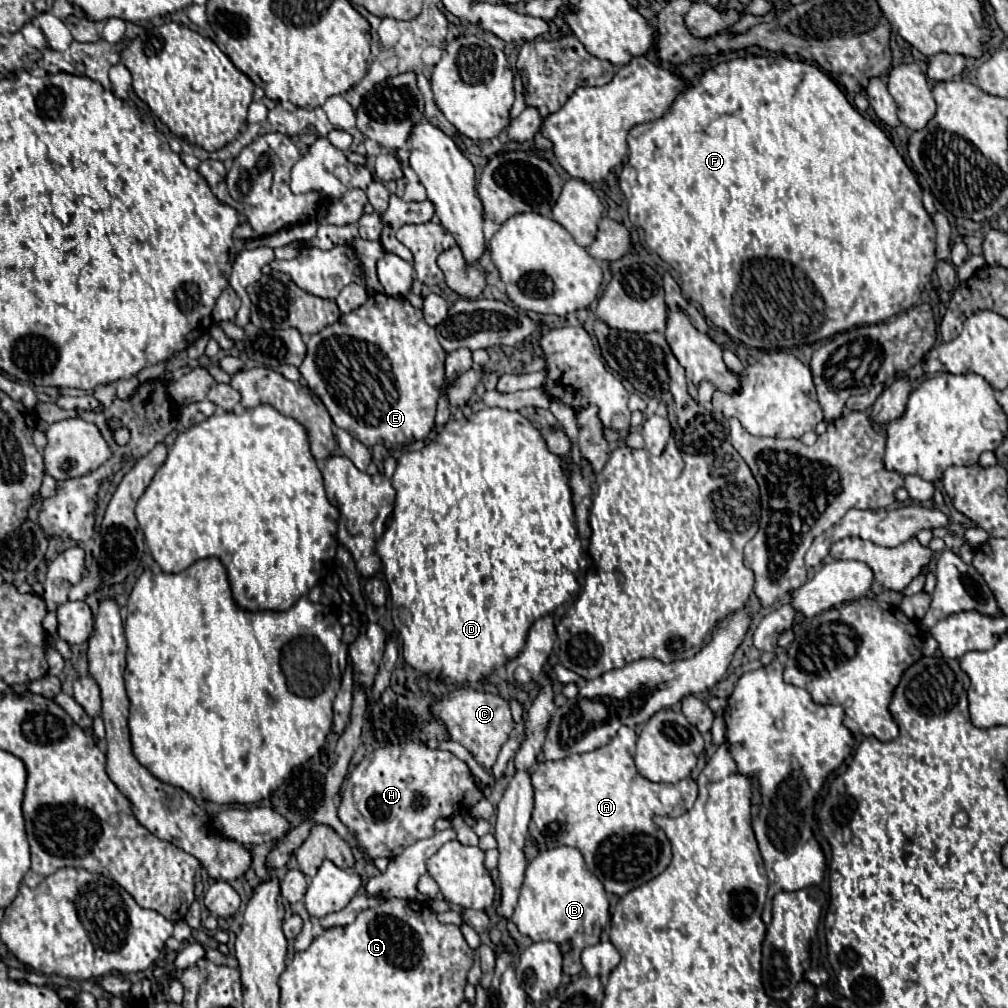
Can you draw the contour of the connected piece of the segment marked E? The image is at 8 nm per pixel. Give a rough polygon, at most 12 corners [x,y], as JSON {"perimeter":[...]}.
{"perimeter":[[376,292],[300,366],[334,424],[390,450],[434,428],[446,352]]}

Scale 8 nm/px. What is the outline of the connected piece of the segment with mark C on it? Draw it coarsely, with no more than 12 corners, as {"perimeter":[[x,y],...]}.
{"perimeter":[[454,690],[432,708],[484,768],[514,730],[508,702]]}

